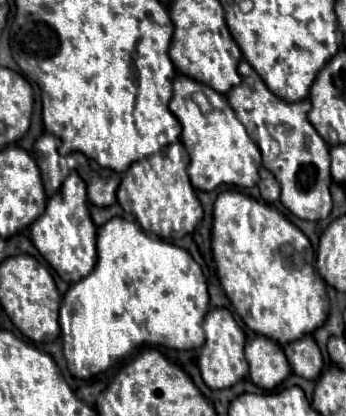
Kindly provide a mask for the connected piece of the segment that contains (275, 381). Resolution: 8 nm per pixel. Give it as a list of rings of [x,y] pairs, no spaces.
[[[255,336],[247,342],[245,358],[253,384],[263,390],[277,388],[291,374],[283,348],[265,336]]]

